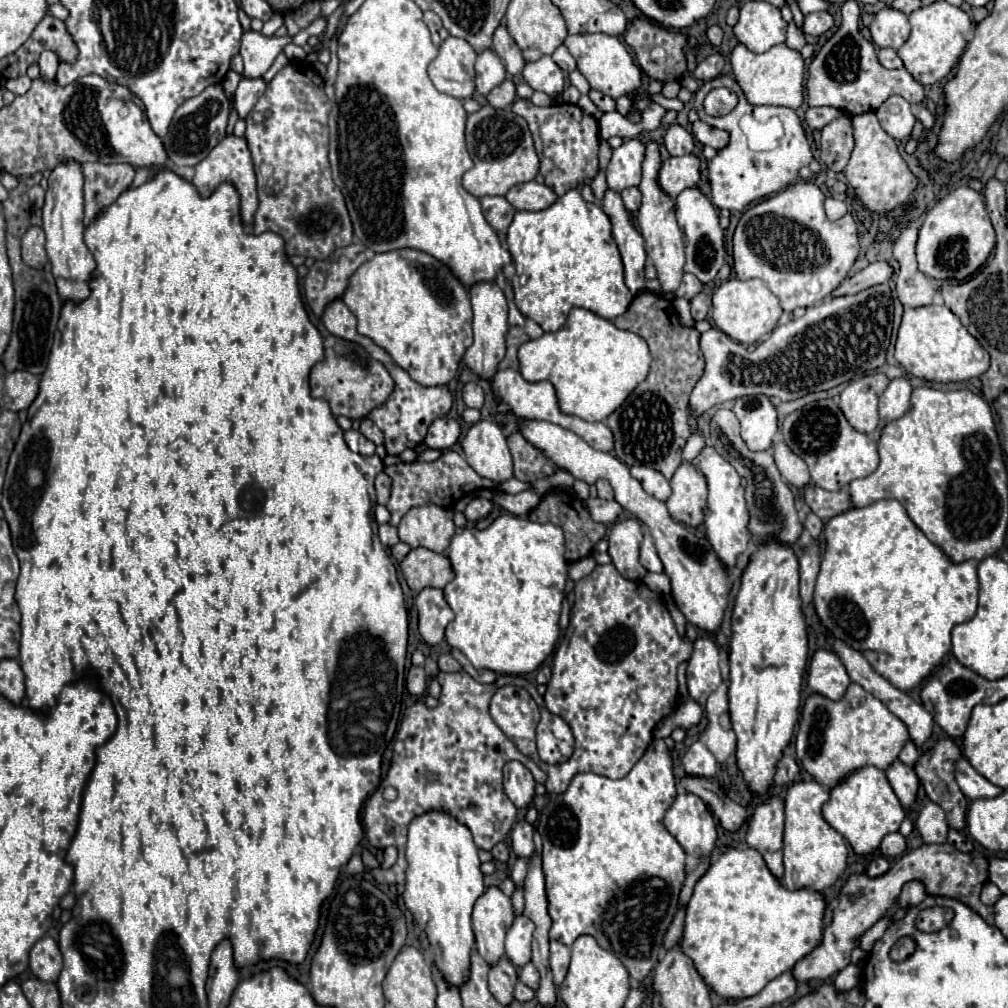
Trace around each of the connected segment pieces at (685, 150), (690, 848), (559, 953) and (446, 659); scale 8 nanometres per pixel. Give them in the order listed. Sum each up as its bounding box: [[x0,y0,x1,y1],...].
[[664,124,694,156],[664,794,716,858],[550,940,570,986],[438,654,460,672]]

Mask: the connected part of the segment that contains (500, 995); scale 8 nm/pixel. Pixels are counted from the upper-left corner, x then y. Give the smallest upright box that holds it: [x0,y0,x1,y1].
[488,956,518,1004]

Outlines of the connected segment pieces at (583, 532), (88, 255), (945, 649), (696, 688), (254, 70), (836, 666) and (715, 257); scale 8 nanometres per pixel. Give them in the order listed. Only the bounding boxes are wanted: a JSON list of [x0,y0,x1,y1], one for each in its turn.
[[528,488,606,562],[44,160,96,302],[814,500,978,692],[688,636,722,704],[240,30,290,78],[808,648,850,700],[676,188,726,284]]

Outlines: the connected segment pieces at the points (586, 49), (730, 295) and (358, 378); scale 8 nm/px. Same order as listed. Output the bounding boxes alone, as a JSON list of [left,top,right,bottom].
[[564,34,642,100],[712,278,782,346],[310,336,394,420]]

